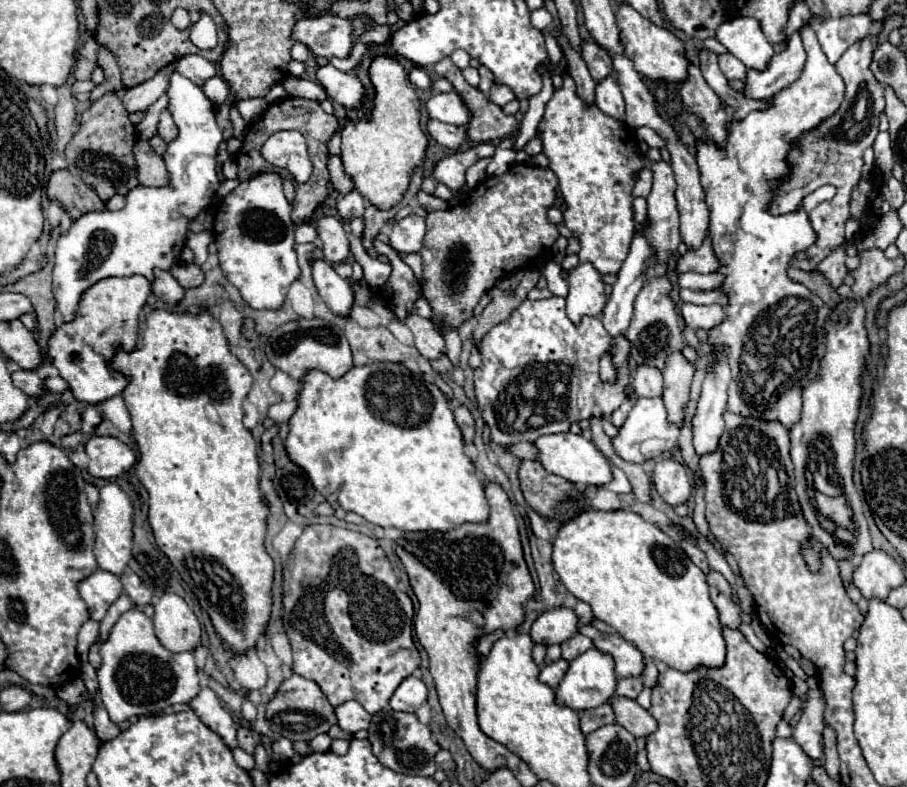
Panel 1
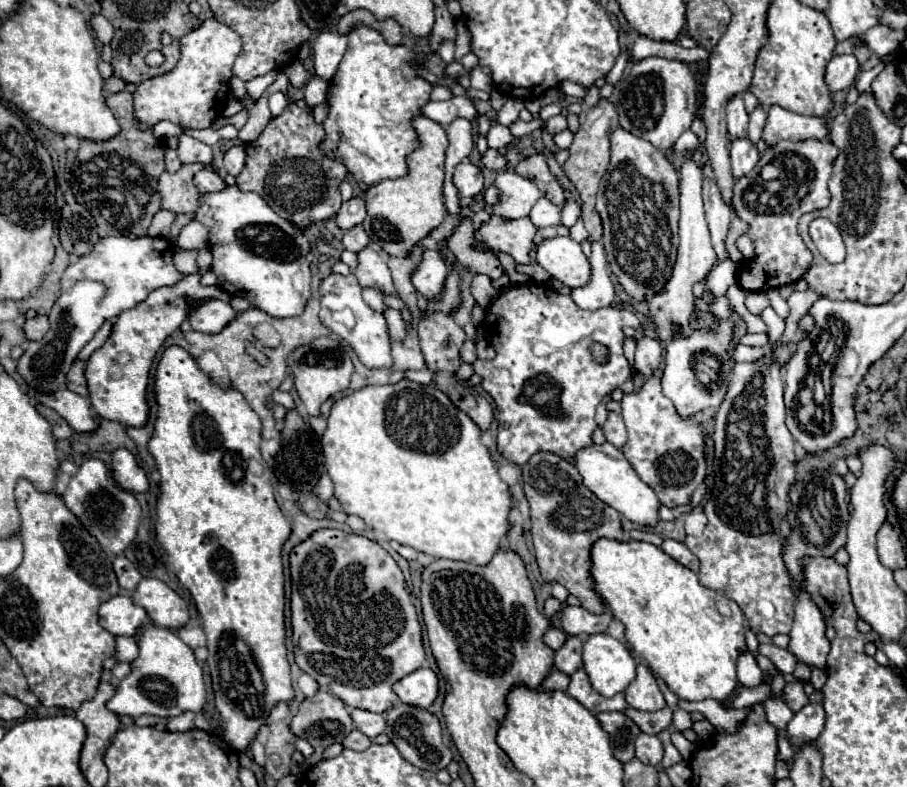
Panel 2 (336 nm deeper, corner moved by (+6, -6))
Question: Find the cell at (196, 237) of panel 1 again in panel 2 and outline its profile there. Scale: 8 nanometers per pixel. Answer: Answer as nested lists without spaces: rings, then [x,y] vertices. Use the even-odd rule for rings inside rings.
[[[208,249],[198,251],[198,271],[192,275],[184,275],[180,285],[176,287],[162,287],[160,291],[152,291],[144,303],[136,305],[130,311],[124,311],[116,317],[112,325],[112,333],[106,339],[106,343],[92,353],[92,357],[86,363],[86,381],[90,391],[90,403],[92,409],[102,417],[110,421],[118,421],[132,427],[142,427],[148,417],[148,403],[146,403],[146,385],[148,385],[148,371],[152,365],[152,359],[164,339],[182,325],[186,319],[188,307],[184,303],[184,295],[192,299],[222,299],[228,301],[228,293],[220,287],[204,287],[200,283],[200,277],[210,271],[212,255]]]

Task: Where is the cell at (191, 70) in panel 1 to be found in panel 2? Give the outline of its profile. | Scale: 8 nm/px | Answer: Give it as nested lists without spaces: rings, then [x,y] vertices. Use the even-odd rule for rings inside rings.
[[[206,19],[196,31],[190,31],[180,39],[180,61],[176,63],[174,71],[142,81],[136,87],[134,117],[146,125],[166,119],[184,129],[210,127],[228,101],[228,81],[240,49],[242,39],[236,31],[216,19]]]

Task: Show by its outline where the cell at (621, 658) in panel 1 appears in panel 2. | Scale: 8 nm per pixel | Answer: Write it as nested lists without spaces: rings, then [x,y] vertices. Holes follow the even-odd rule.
[[[642,663],[636,667],[636,679],[626,687],[624,695],[626,703],[640,711],[656,711],[666,705],[654,673],[650,671],[648,665]]]

